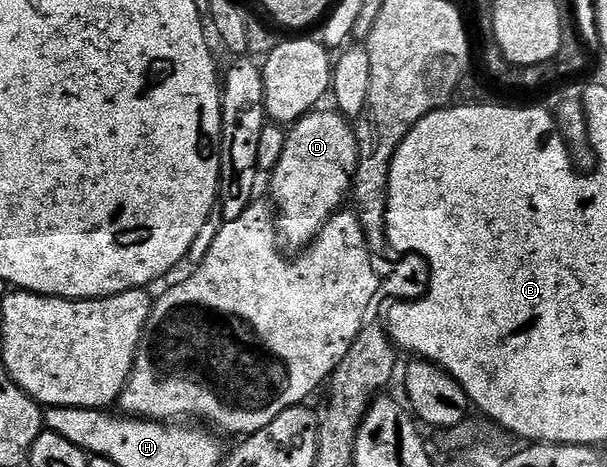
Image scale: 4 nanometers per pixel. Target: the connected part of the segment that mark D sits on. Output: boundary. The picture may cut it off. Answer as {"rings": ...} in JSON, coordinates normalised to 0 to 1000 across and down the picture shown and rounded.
{"rings":[[[555,238],[527,240],[506,242],[473,278],[465,340],[445,373],[445,430],[458,467],[458,505],[476,535],[506,533],[542,469],[562,454],[560,437],[572,433],[580,411],[580,377],[593,338],[593,302],[580,278],[582,261]]]}

